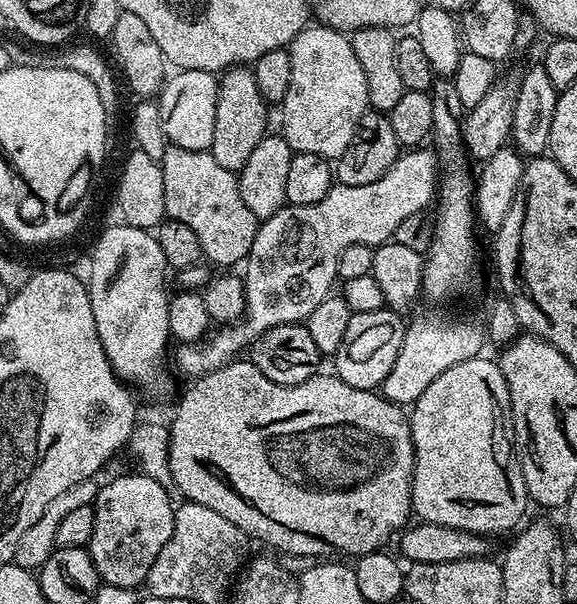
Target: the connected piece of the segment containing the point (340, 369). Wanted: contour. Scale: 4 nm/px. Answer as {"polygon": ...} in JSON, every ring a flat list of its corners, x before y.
{"polygon":[[386,308,379,311,354,313,351,323,347,323,347,335,343,335,343,343,339,343,339,351,335,355,335,361,337,361,336,377,351,387,376,390,387,379,391,367,395,367,395,359,399,359,399,347,403,347,406,328,407,325,402,314,392,313]]}

